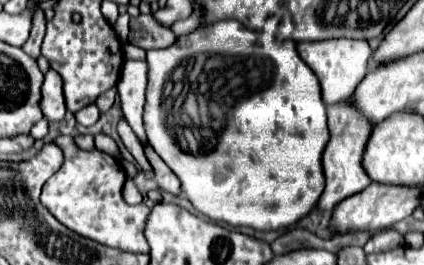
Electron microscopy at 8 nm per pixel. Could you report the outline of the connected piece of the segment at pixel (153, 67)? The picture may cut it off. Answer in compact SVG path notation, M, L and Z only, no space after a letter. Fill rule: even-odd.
M270 16L264 28L254 32L242 28L236 20L218 20L214 24L198 26L178 40L170 48L148 50L148 88L146 88L146 106L144 106L144 128L148 142L156 154L170 166L182 184L182 194L192 202L192 206L218 222L228 222L230 226L250 226L256 230L280 230L290 228L296 220L306 216L320 198L324 190L322 174L322 152L330 138L326 126L326 104L320 96L320 84L314 72L302 62L296 52L296 42L286 40L280 44L276 38L278 18ZM202 54L206 78L210 78L210 96L208 96L208 114L210 120L218 120L218 138L208 154L188 154L178 144L176 138L166 128L166 108L162 98L164 82L170 78L176 66L182 60L196 58Z

